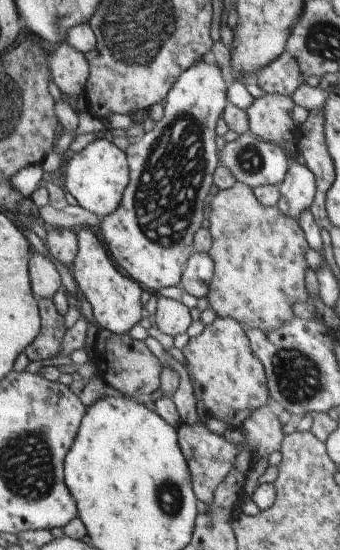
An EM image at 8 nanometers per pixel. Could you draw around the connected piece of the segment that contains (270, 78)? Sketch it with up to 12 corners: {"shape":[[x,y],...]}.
{"shape":[[287,48],[256,75],[265,94],[290,97],[305,84]]}

